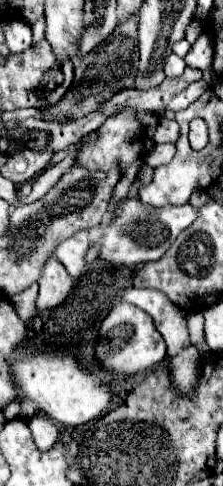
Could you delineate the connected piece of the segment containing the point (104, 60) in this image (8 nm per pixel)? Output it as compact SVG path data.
M131 16L131 18L123 20L111 32L111 36L105 38L93 52L89 52L89 56L75 62L75 80L73 80L73 86L69 88L67 96L57 106L45 108L45 110L51 114L67 112L71 116L71 120L83 118L91 110L97 110L103 102L107 102L107 98L111 98L119 90L131 88L135 78L137 78L137 70L139 70L137 22L135 22L135 16Z

